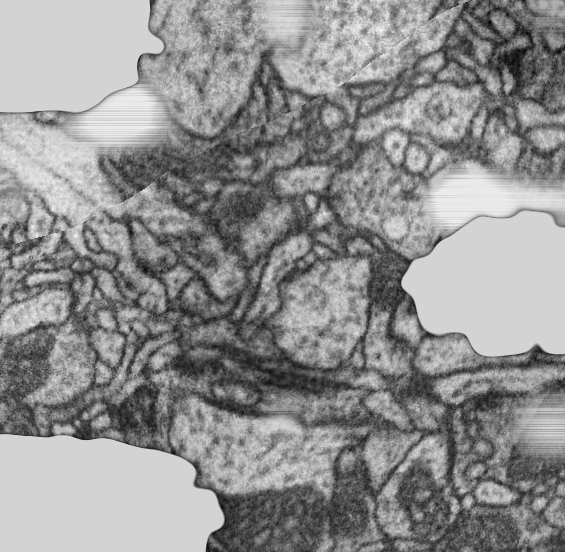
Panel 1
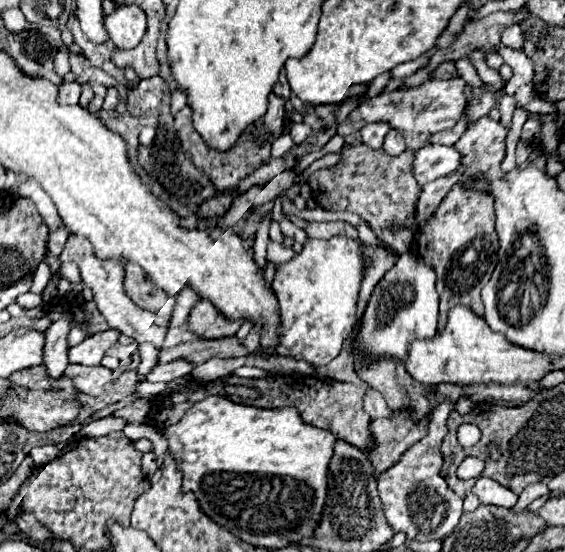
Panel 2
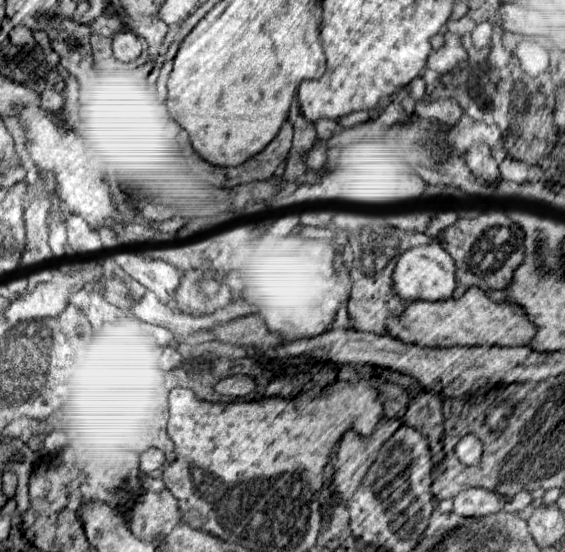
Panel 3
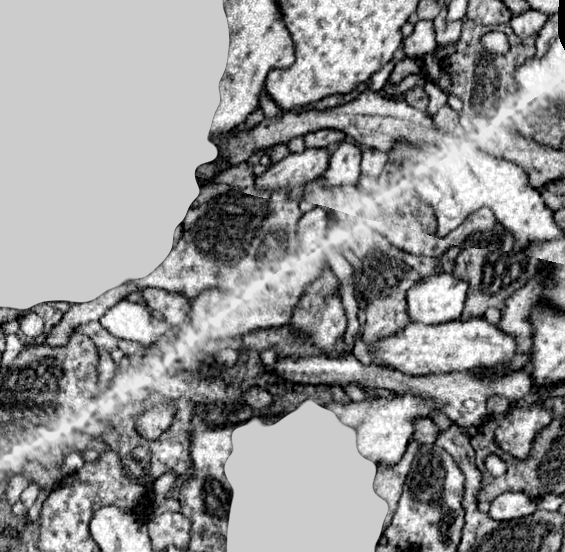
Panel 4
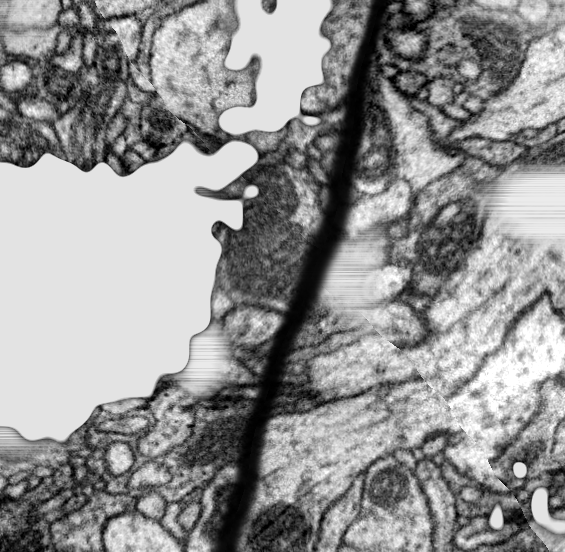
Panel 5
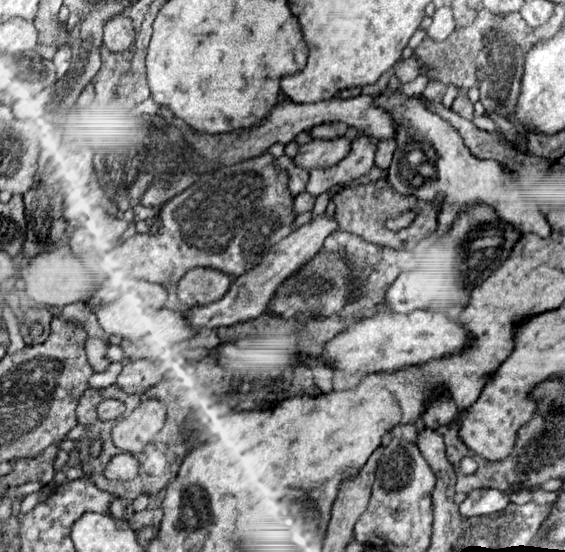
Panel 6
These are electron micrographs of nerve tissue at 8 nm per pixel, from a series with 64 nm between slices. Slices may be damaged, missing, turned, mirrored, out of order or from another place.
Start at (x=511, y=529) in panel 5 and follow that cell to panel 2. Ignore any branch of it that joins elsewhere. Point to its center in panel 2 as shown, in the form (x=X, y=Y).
(x=491, y=492)

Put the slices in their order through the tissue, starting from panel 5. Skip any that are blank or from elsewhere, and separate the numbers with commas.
5, 6, 4, 3, 1, 2

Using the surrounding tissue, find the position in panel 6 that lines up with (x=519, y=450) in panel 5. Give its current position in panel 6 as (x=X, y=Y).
(x=537, y=449)

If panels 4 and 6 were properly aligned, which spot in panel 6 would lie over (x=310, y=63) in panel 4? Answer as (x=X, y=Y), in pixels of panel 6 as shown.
(x=326, y=54)

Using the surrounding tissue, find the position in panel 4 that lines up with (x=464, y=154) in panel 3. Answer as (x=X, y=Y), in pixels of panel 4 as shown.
(x=430, y=126)

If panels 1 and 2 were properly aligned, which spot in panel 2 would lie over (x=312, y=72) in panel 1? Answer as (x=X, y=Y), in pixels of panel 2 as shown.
(x=318, y=87)

